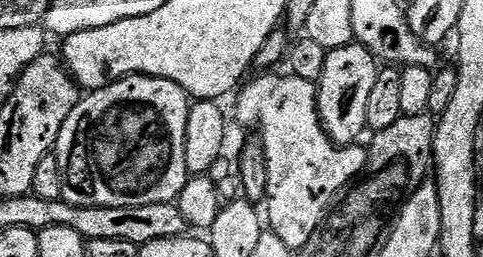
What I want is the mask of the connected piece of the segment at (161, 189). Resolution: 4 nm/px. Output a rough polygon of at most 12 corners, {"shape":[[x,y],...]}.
{"shape":[[132,74],[80,97],[63,201],[175,202],[189,96]]}

